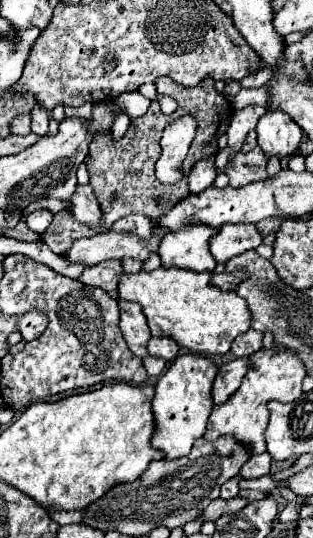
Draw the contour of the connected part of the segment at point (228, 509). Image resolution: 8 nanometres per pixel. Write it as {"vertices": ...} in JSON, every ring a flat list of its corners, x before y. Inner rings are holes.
{"vertices":[[235,496,235,498,231,498,231,500,221,500,221,498,217,498,217,500,213,500,209,506,207,506,207,510,201,514,205,520,217,520,219,516,223,516,223,514,237,514,237,510,243,510,245,506,249,504,249,500,247,498,241,498,241,496]]}

